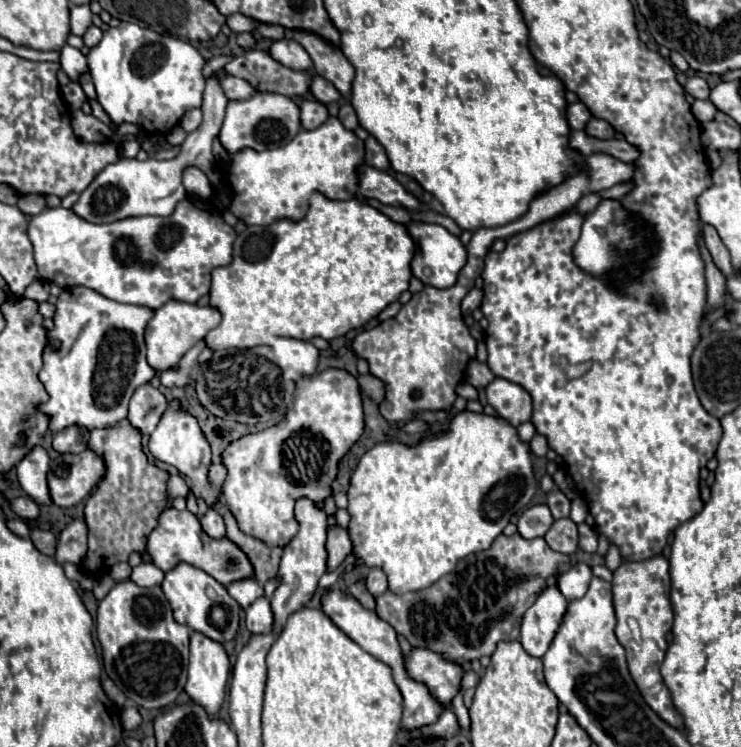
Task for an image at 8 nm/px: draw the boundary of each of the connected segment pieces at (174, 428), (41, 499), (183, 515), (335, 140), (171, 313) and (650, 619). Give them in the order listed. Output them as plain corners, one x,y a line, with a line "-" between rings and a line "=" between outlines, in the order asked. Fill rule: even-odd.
171,401
167,411
163,413
157,429
151,433
149,437
149,451
155,459
163,461
163,463
169,463
173,465
183,477
185,481
189,483
193,495
197,499
203,499
209,507
213,507
221,497
223,497
223,491
221,487
215,487
211,481
209,481
209,467
211,467
211,447
209,443
205,441
199,425
197,425
197,419
191,417
189,411
183,411
179,403
=
33,447
19,463
17,463
17,477
21,487
33,497
39,505
51,503
49,489
47,489
47,469
49,469
49,455
43,447
=
167,509
161,515
161,521
157,525
157,529
149,535
149,545
147,551
153,557
153,565
157,565
161,571
169,571
173,569
179,561
185,561
197,569
203,569
205,573
209,573
213,579
217,579
221,585
229,585
231,581
239,581
241,577
253,577
253,567
247,559
247,555
229,539
221,539
221,541
213,541
201,527
199,519
185,511
177,511
177,509
=
329,117
325,125
313,131
299,131
299,135
285,147
269,149
265,153
245,149
245,153
235,153
231,157
233,163
225,171
227,185
235,193
229,209
247,225
269,225
283,217
299,221
307,213
309,197
317,191
335,199
331,195
339,187
355,197
359,191
357,167
363,163
363,157
363,141
357,139
353,131
345,129
337,117
=
169,301
161,309
155,311
153,319
145,329
145,343
147,343
147,363
157,371
163,373
179,363
179,359
205,335
221,323
221,315
213,307
197,307
189,303
=
663,555
645,559
645,561
623,561
619,569
613,573
613,601
615,601
615,613
617,613
617,639
627,651
627,665
629,673
643,695
645,703
671,727
685,731
683,717
673,705
671,693
665,687
659,667
667,653
667,639
665,635
673,627
673,605
671,605
671,579
669,579
669,561
-
629,619
635,619
641,631
639,641
633,637
633,631
629,627

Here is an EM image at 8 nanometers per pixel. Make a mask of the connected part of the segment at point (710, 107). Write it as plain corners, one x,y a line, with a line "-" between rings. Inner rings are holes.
705,99
705,101
695,101
691,109
693,109
695,117
697,117
701,123
707,123
709,119
715,119
715,117
717,117
717,107
715,107
709,99

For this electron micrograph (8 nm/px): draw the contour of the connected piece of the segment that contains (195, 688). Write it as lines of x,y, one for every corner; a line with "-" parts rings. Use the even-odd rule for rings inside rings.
193,631
193,633
191,633
189,679
187,679
185,691
189,693
189,697
191,697
195,703
199,703
199,705
205,707
205,711
209,713
209,717
215,717
217,711
219,711
219,707
221,707
221,703
223,703
229,669
231,669
231,665
229,665
229,657
227,657
227,651
225,651
223,643
213,641
213,639
209,639
207,635

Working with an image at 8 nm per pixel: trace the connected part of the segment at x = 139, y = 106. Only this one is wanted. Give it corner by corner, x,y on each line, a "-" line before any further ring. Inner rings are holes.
121,23
105,31
103,39
89,49
87,65
97,101
115,125
135,123
147,135
169,133
185,111
201,107
205,59
189,41
165,37
135,23

